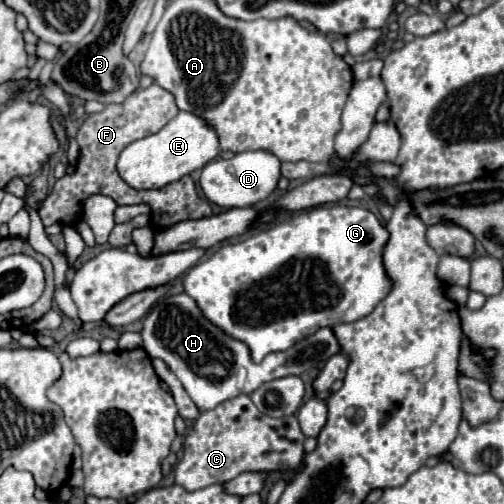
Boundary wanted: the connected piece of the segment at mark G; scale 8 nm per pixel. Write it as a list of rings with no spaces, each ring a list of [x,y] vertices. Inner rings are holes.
[[[318,206],[282,222],[274,228],[258,230],[246,240],[226,244],[208,260],[198,262],[184,276],[184,294],[192,296],[212,324],[234,340],[250,348],[254,362],[272,352],[284,352],[292,344],[316,332],[320,326],[336,326],[368,316],[392,288],[392,280],[382,264],[382,248],[388,242],[386,226],[364,208]]]

